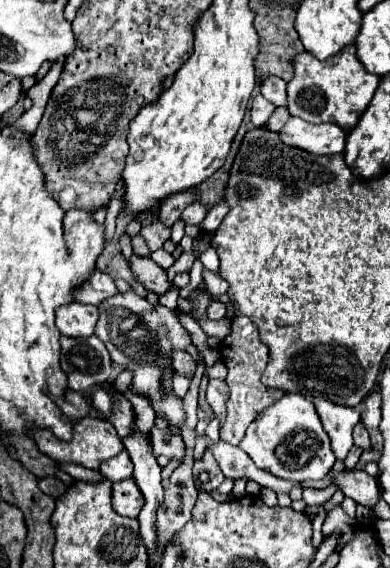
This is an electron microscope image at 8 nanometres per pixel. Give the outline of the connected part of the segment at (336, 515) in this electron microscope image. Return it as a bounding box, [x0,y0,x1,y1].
[323,504,355,536]

